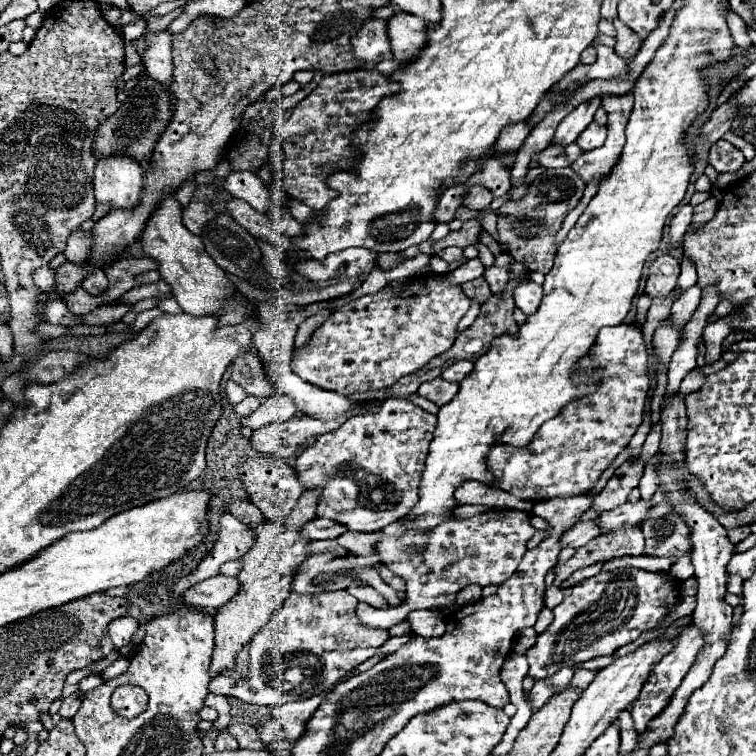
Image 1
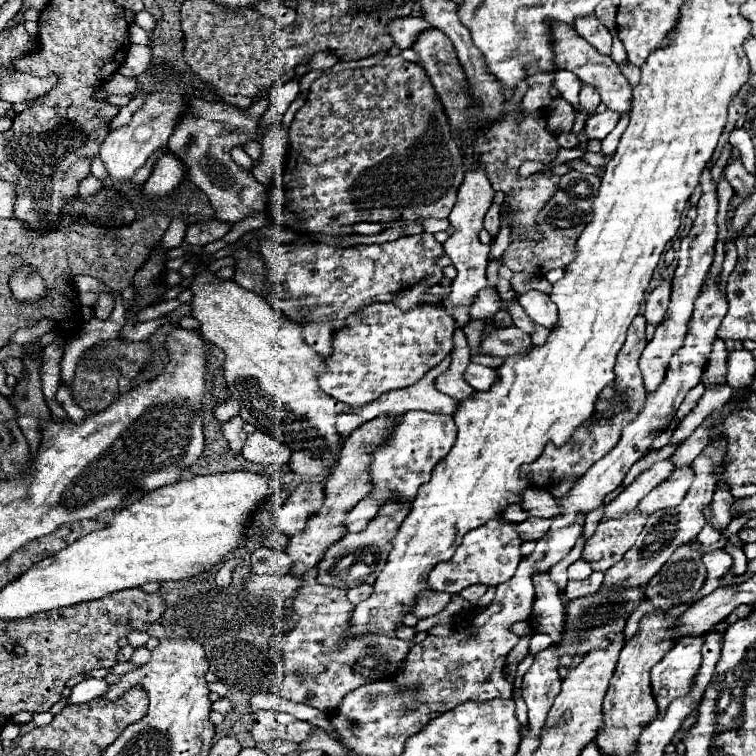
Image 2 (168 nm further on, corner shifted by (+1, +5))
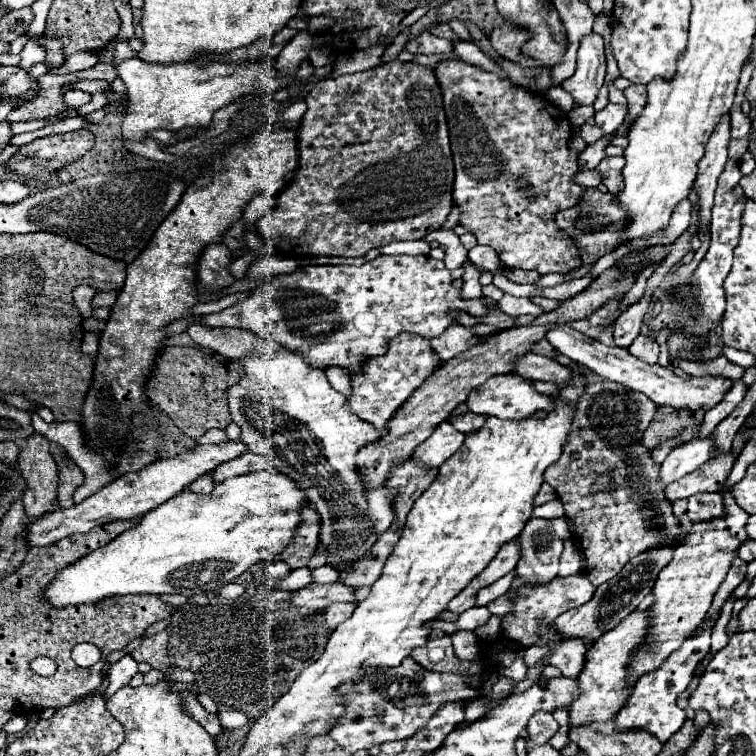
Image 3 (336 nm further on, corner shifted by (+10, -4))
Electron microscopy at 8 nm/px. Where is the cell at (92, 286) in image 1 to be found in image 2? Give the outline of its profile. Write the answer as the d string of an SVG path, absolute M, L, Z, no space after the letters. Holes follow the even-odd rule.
M99 292L99 302L95 306L95 316L101 318L101 320L109 318L113 306L115 306L115 296L111 292Z

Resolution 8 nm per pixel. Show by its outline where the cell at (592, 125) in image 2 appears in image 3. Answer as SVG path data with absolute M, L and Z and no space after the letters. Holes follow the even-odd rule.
M608 103L602 111L596 113L596 123L604 129L604 133L614 133L622 123L624 123L624 117L626 117L628 109L626 105L614 105L614 103Z

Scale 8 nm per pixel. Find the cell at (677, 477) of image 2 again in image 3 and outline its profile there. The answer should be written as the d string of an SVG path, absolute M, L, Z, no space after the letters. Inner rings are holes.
M734 451L718 453L706 465L700 465L696 471L670 483L666 487L668 499L678 501L678 499L686 499L686 497L700 493L700 491L720 491L722 485L726 483L732 467L734 467L736 457L738 457L738 453L734 453Z

